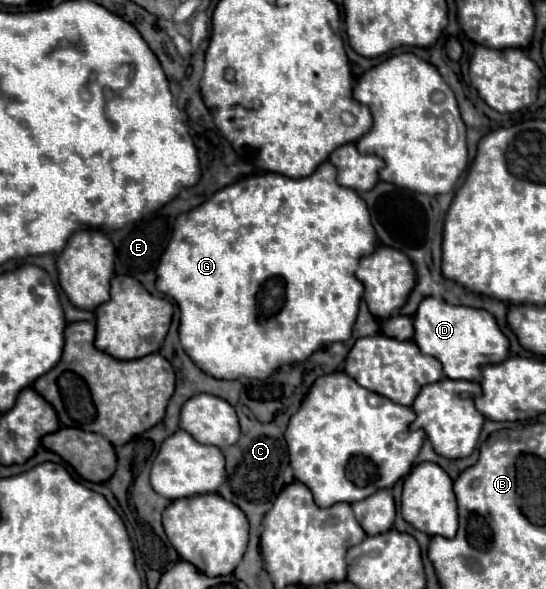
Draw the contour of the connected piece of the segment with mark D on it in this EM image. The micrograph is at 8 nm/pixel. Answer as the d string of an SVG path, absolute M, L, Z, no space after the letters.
M427 297L421 301L413 315L415 337L413 341L421 353L441 361L443 373L449 379L481 381L481 367L501 363L509 355L509 339L499 331L493 315L483 309L471 309L461 305L449 305L443 299Z

